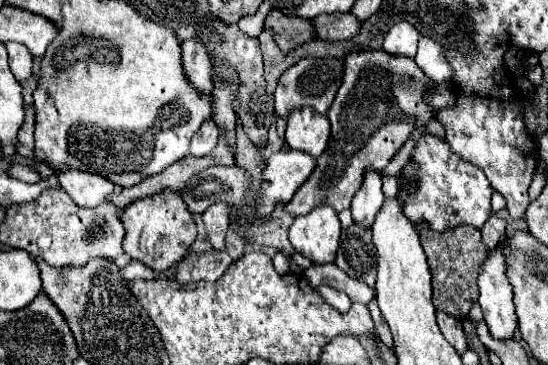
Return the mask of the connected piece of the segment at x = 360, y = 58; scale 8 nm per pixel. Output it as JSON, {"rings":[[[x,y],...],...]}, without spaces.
{"rings":[[[356,50],[346,56],[344,60],[344,78],[342,86],[328,110],[328,120],[332,126],[330,142],[324,154],[318,158],[318,164],[312,172],[312,176],[302,184],[302,188],[294,194],[294,198],[286,204],[286,210],[292,216],[308,214],[320,204],[332,206],[336,212],[342,212],[344,208],[350,208],[350,202],[356,194],[356,190],[364,182],[364,174],[368,168],[382,172],[386,164],[392,160],[392,156],[404,146],[408,136],[416,130],[428,124],[436,114],[432,106],[426,102],[428,90],[432,90],[436,84],[416,66],[414,58],[408,56],[392,56],[384,50]]]}

